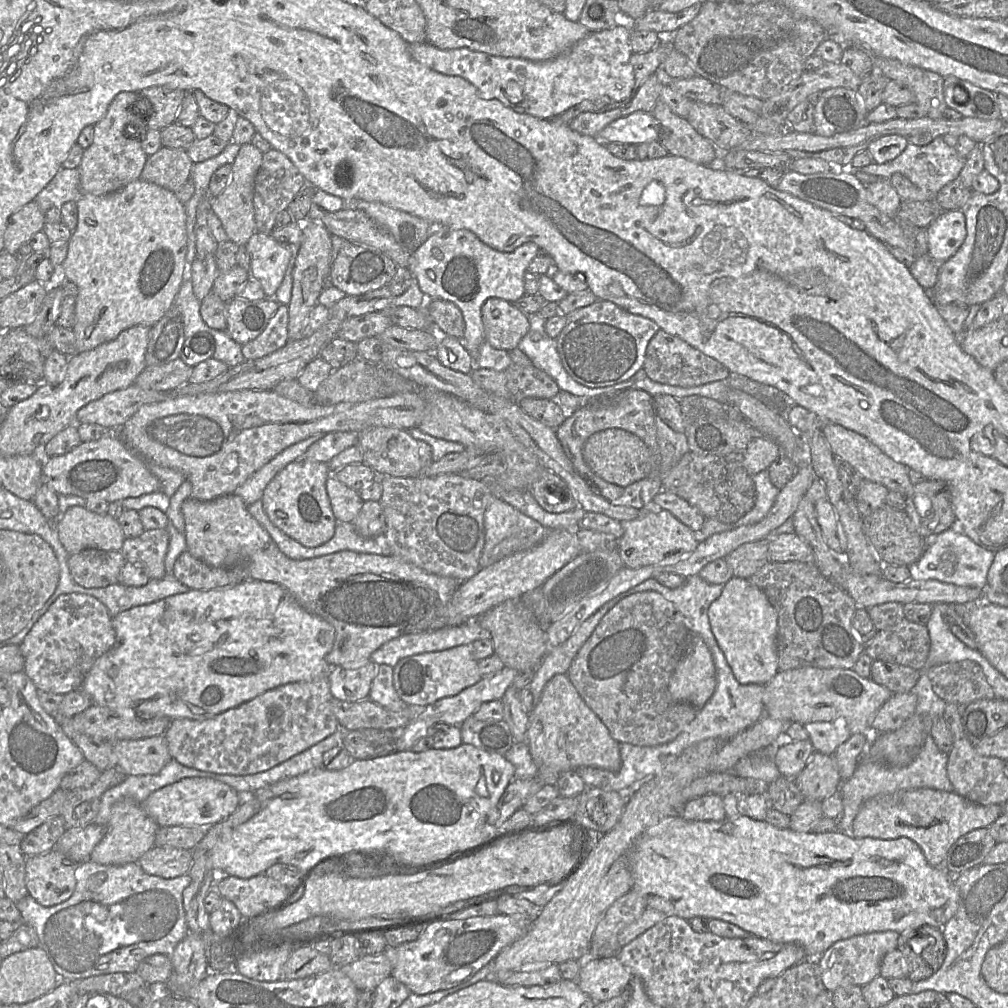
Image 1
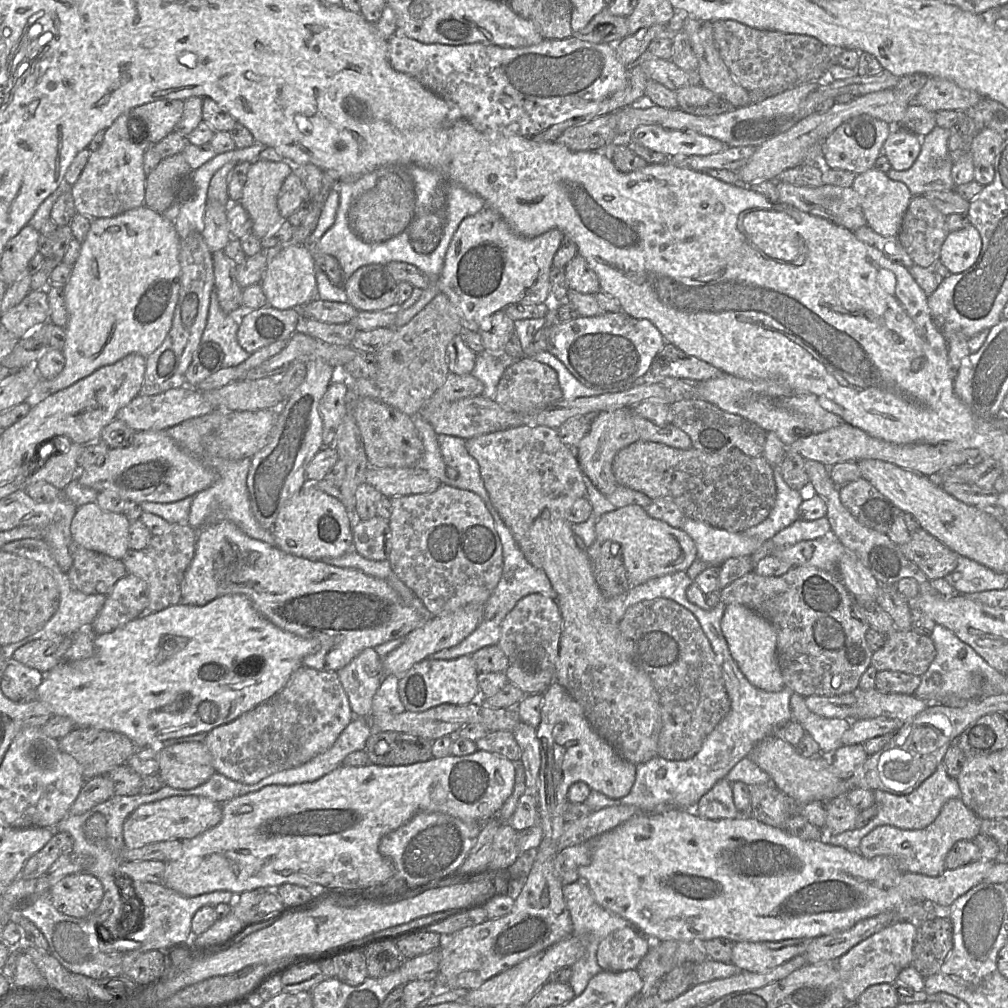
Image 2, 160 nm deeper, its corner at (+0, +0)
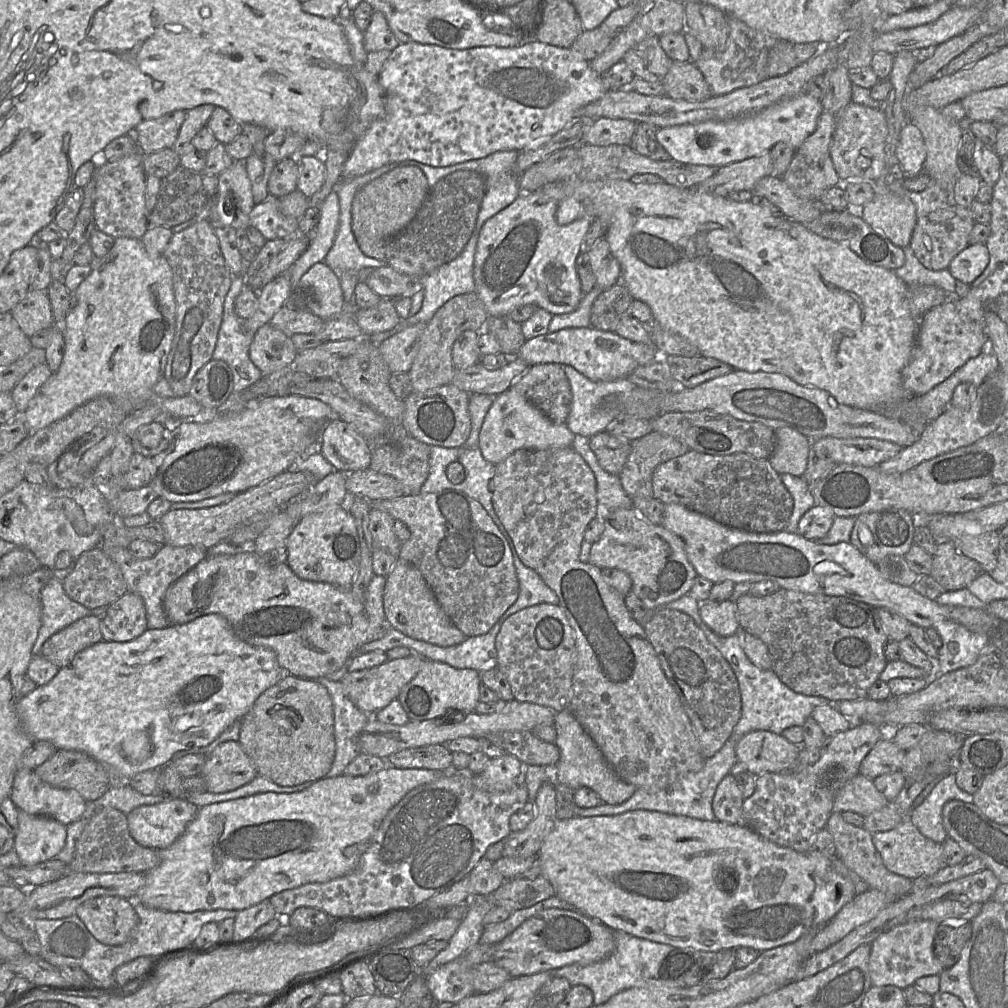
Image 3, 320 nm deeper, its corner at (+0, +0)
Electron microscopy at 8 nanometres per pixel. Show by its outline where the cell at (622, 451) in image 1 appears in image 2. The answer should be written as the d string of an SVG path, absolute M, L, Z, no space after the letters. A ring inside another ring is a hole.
M636 441L621 449L613 459L618 484L646 494L651 500L669 498L686 518L728 532L743 532L764 521L774 507L776 485L773 468L761 456L748 456L739 449L706 454L661 443Z

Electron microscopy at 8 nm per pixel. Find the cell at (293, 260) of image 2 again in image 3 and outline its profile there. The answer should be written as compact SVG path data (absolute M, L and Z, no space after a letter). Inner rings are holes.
M318 262L310 267L309 270L300 278L297 286L293 289L284 306L313 313L327 321L340 315L352 315L355 317L355 313L359 307L355 303L355 300L353 305L355 308L352 312L348 312L350 314L342 314L344 296L340 281L325 262Z

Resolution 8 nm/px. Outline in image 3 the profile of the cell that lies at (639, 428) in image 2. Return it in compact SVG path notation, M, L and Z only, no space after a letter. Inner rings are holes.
M655 431L635 440L630 444L630 454L618 475L623 489L631 499L652 497L655 469L687 451L688 447L677 439Z

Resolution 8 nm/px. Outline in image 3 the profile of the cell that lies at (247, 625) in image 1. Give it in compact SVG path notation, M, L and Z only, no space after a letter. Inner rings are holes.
M211 613L185 624L170 624L161 629L148 628L143 634L131 641L102 640L89 646L77 653L71 663L60 668L50 682L36 687L33 691L21 697L17 704L17 712L24 731L33 741L48 741L57 749L84 752L114 770L122 780L129 780L140 772L159 770L167 766L174 759L190 754L186 750L200 748L213 742L228 727L236 721L240 721L251 710L262 693L276 685L286 675L287 670L279 665L273 650L244 642L237 637L231 624L224 616Z

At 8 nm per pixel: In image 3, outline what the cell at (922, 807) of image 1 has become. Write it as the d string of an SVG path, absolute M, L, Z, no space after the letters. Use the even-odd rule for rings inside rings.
M909 819L889 831L873 834L872 842L889 872L912 881L933 876L943 868L943 843L924 837Z

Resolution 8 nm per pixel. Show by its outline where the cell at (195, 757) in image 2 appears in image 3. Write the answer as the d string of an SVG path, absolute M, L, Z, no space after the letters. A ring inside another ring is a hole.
M239 741L218 744L206 757L202 770L206 790L222 793L252 781L258 775Z

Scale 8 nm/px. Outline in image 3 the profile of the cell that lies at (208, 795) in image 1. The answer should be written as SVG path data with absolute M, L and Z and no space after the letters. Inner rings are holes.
M183 798L139 806L127 817L130 834L140 845L161 850L184 834L200 808Z

